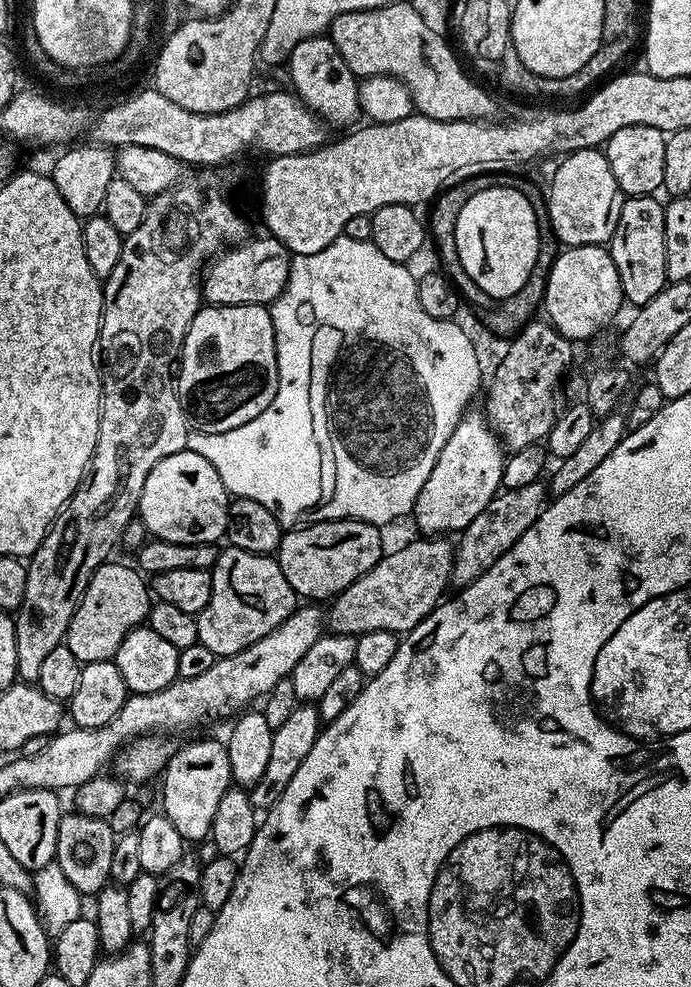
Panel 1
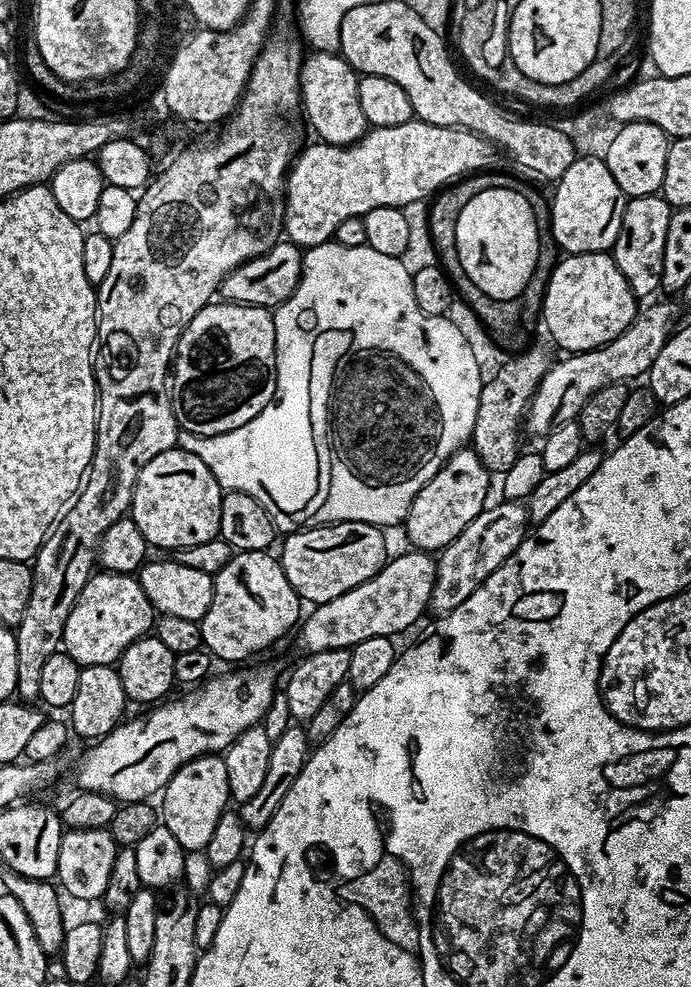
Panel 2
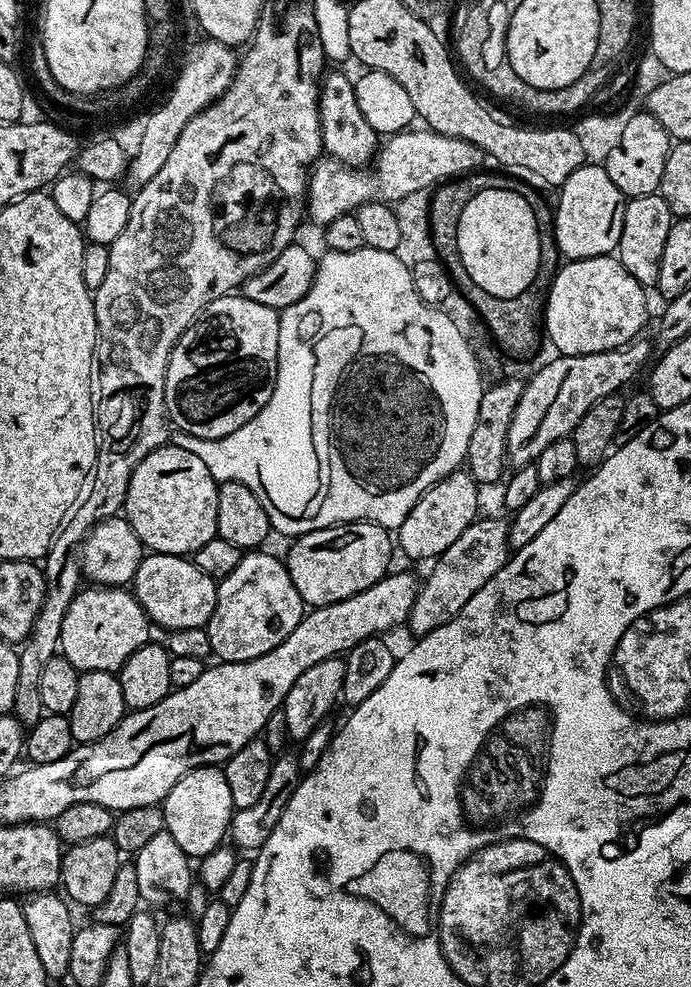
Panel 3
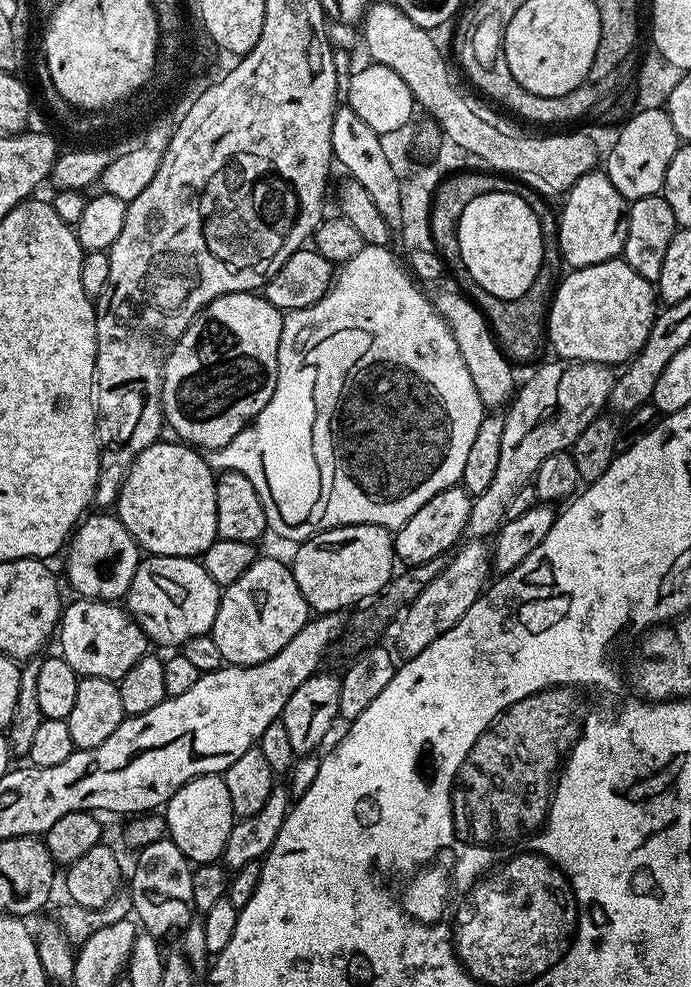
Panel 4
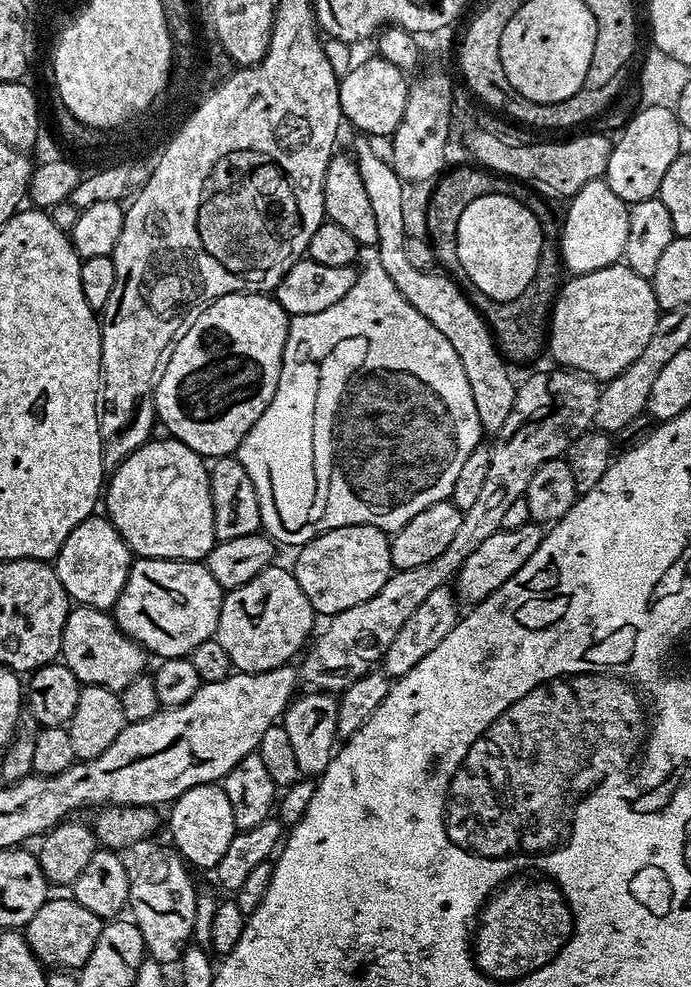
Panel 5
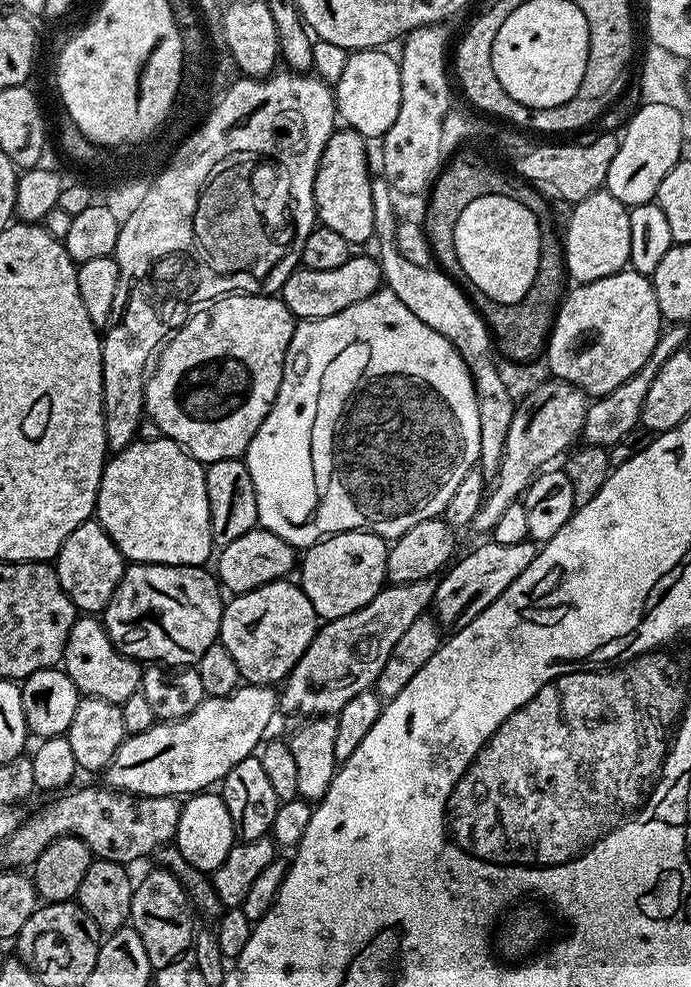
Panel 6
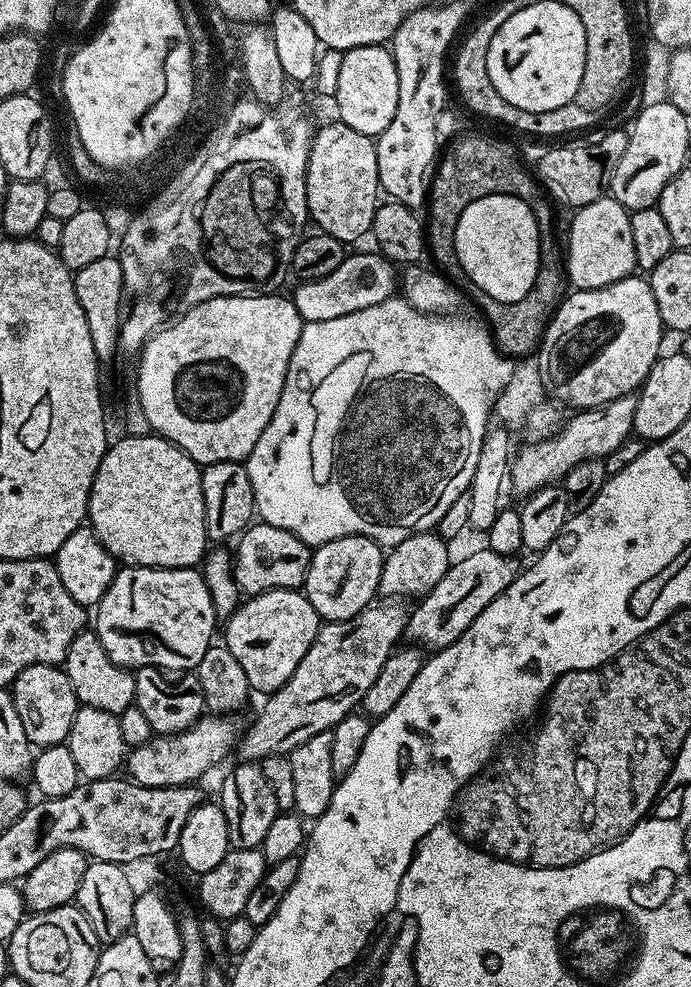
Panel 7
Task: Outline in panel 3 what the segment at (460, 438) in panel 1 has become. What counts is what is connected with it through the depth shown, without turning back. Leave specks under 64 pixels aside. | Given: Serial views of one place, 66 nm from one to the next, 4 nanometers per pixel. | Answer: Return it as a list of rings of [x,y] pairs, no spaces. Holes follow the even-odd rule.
[[[467,470],[451,472],[446,478],[434,482],[418,498],[414,510],[406,514],[402,526],[398,529],[398,548],[412,560],[435,561],[454,542],[458,542],[458,534],[471,526],[477,519],[480,508],[480,492],[476,480]]]

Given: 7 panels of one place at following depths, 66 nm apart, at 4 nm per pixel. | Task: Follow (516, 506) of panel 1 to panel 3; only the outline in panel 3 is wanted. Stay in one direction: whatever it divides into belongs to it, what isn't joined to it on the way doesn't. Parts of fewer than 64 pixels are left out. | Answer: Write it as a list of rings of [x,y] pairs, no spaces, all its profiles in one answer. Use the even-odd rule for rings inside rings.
[[[473,520],[470,527],[458,534],[458,542],[447,548],[441,556],[437,556],[428,577],[423,577],[418,594],[414,598],[414,606],[410,610],[406,621],[407,627],[416,631],[417,637],[425,636],[438,626],[450,622],[498,574],[498,570],[505,564],[510,555],[508,547],[508,525],[505,520]]]

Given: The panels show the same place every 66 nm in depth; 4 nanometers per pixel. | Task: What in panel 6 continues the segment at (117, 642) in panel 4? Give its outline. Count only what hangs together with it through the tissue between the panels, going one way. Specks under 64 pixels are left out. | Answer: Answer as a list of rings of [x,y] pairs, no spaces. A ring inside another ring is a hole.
[[[92,614],[77,615],[74,626],[70,626],[62,670],[70,682],[74,682],[81,697],[93,696],[118,705],[124,704],[130,694],[140,691],[140,679],[144,676],[141,661],[118,651],[114,642],[110,642],[110,634],[104,628],[103,619]]]

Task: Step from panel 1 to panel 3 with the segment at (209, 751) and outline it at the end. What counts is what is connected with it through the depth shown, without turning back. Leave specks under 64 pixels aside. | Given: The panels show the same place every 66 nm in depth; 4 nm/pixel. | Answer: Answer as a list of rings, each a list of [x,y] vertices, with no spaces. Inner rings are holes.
[[[205,766],[182,774],[182,778],[174,782],[170,794],[166,794],[162,809],[165,829],[189,858],[203,858],[221,847],[232,827],[234,811],[223,767]]]

